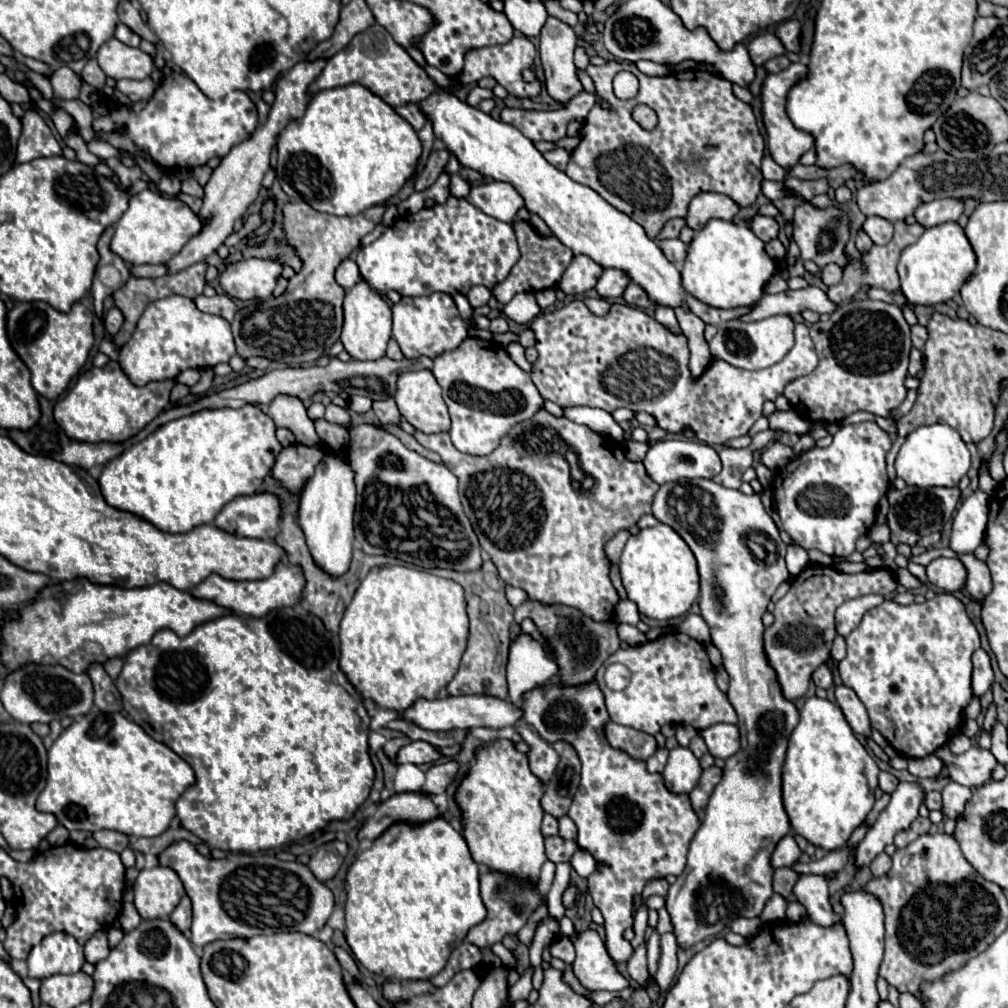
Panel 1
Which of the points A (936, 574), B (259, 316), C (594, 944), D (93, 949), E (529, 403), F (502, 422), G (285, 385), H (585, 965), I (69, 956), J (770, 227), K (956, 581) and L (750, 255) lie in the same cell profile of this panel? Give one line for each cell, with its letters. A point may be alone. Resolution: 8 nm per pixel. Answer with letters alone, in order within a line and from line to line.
A K
B
C H
D
E F
G
I
J
L

